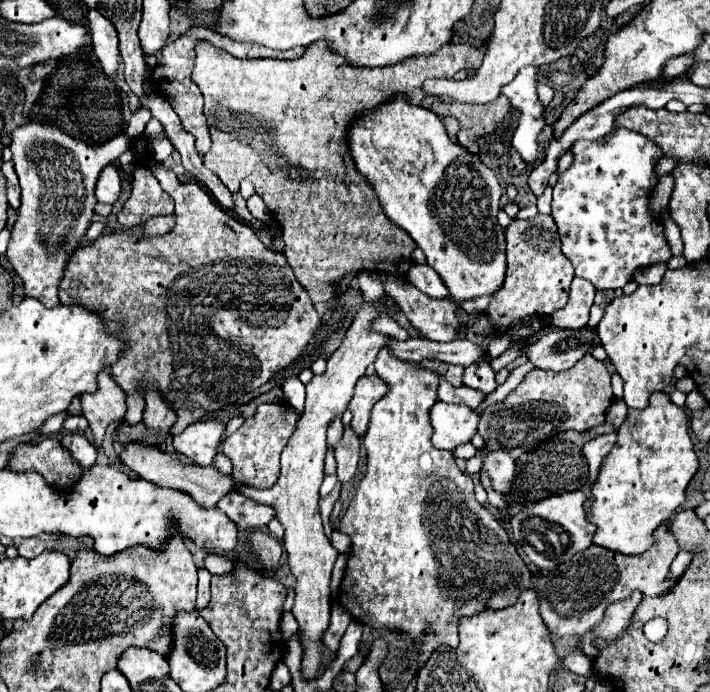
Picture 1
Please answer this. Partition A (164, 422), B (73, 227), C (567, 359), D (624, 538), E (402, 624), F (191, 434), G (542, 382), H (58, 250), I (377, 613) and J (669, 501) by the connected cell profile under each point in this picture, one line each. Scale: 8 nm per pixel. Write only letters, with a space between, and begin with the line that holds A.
A
B H
C
D J
E I
F
G

